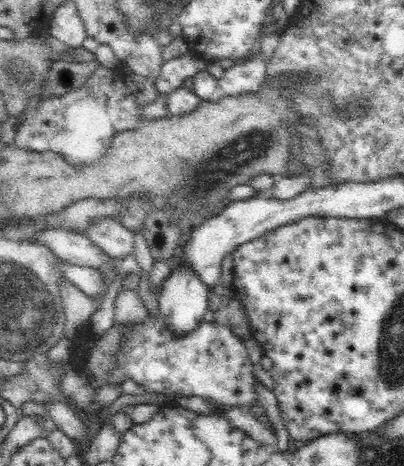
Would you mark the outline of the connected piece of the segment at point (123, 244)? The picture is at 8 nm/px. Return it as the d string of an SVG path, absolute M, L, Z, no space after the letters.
M109 214L94 216L80 230L94 246L104 251L106 256L127 256L133 254L133 233L120 219Z

